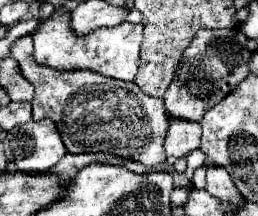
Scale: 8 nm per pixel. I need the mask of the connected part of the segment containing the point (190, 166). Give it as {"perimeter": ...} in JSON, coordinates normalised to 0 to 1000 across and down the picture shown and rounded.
{"perimeter":[[[756,694],[740,704],[725,727],[725,778],[717,806],[740,847],[748,833],[752,792],[783,769],[795,736],[798,718],[775,694]]]}

